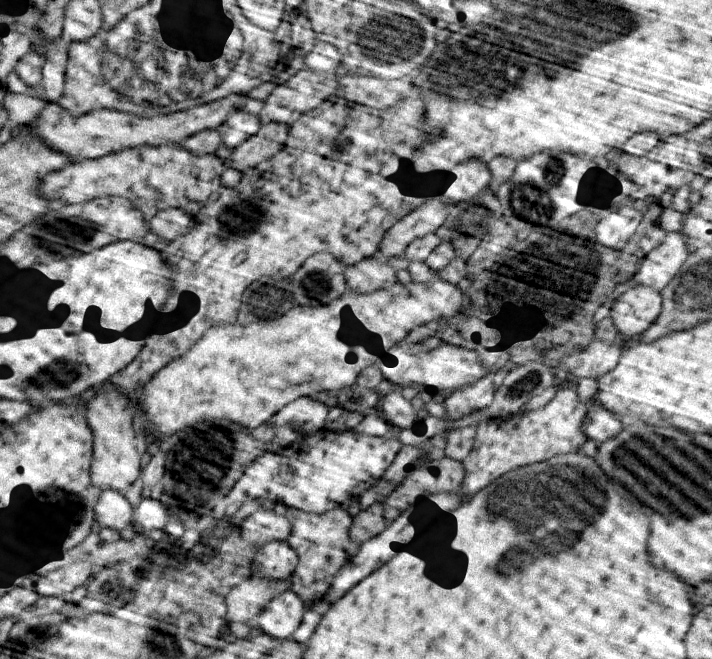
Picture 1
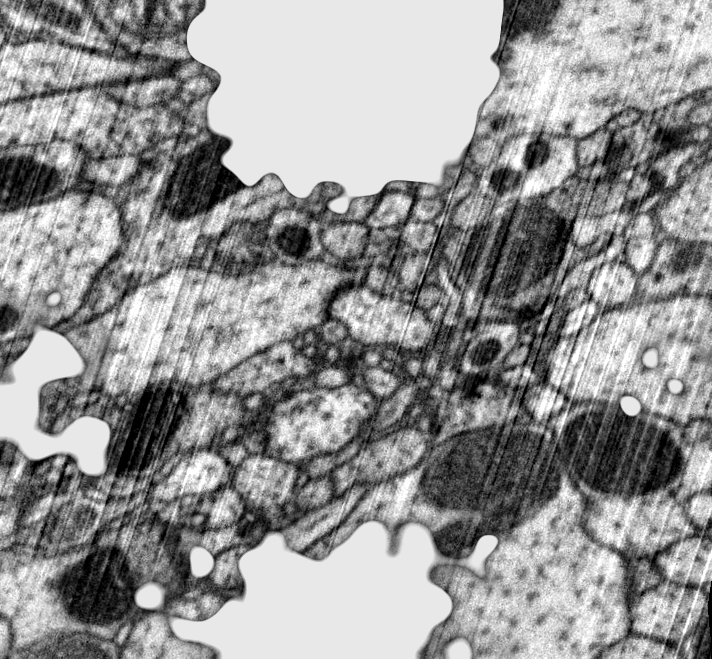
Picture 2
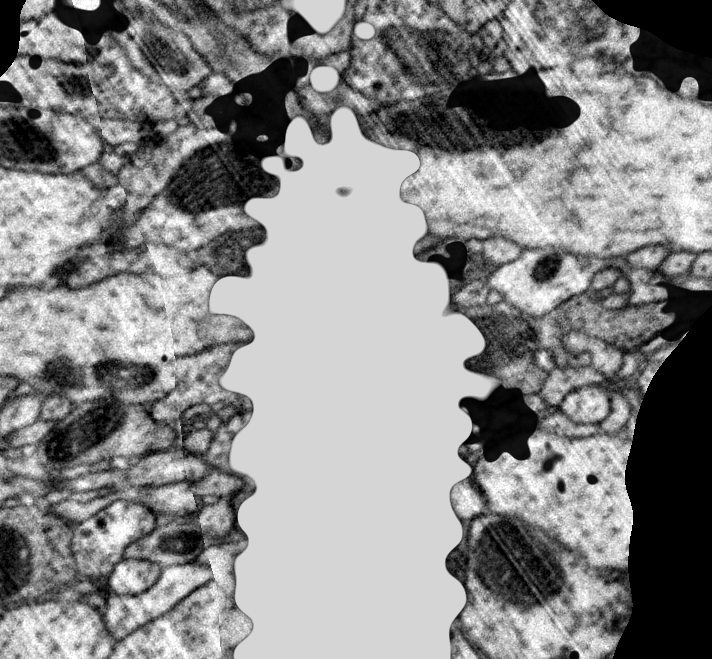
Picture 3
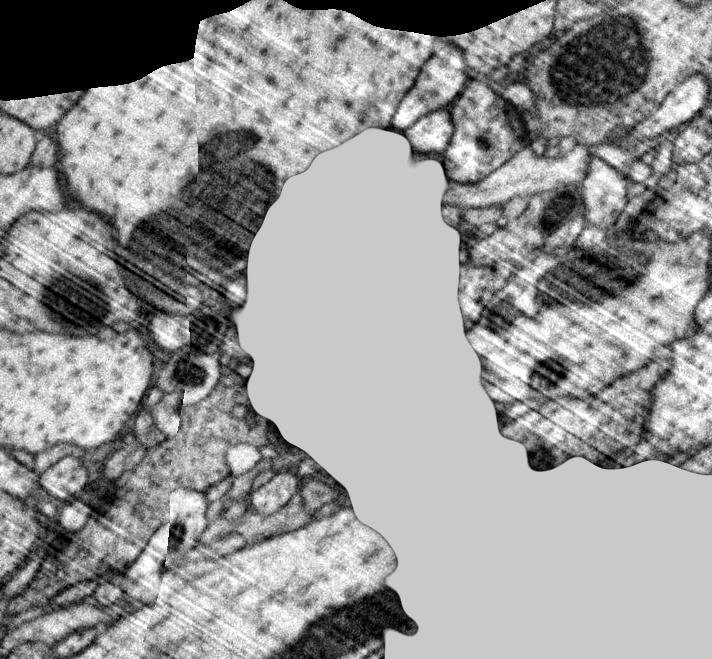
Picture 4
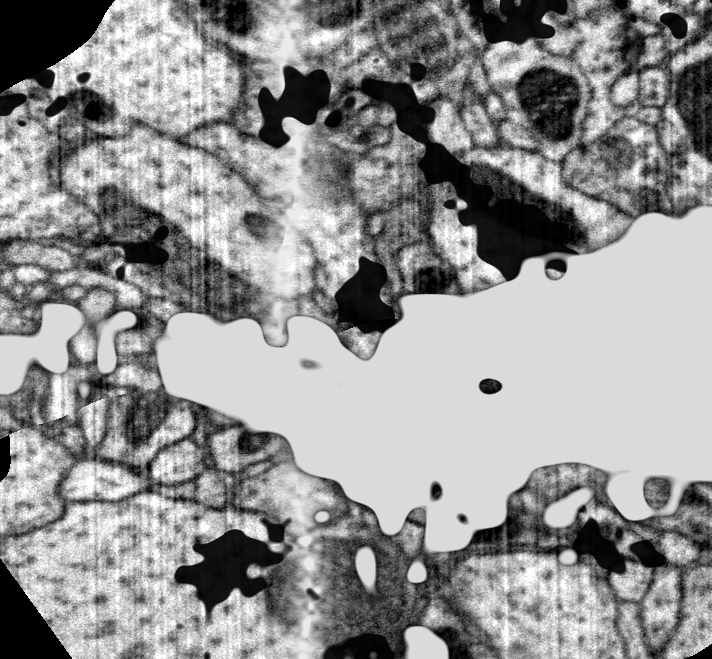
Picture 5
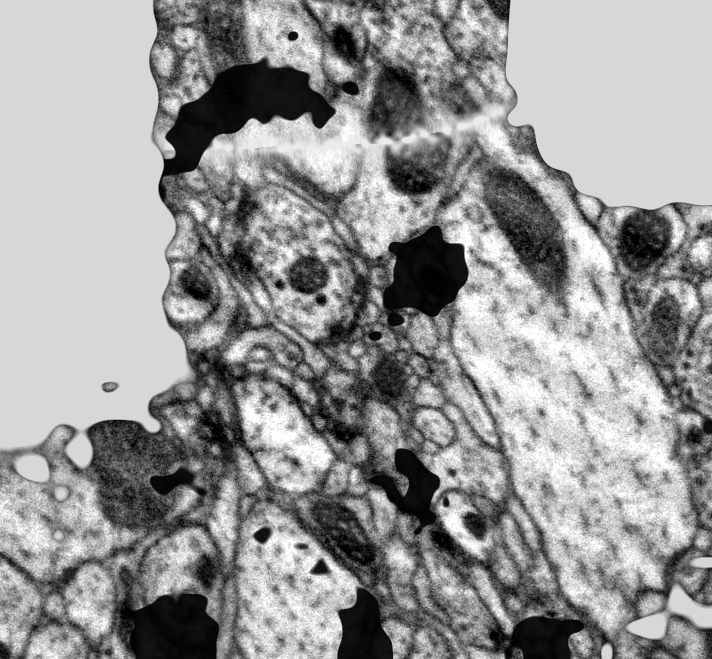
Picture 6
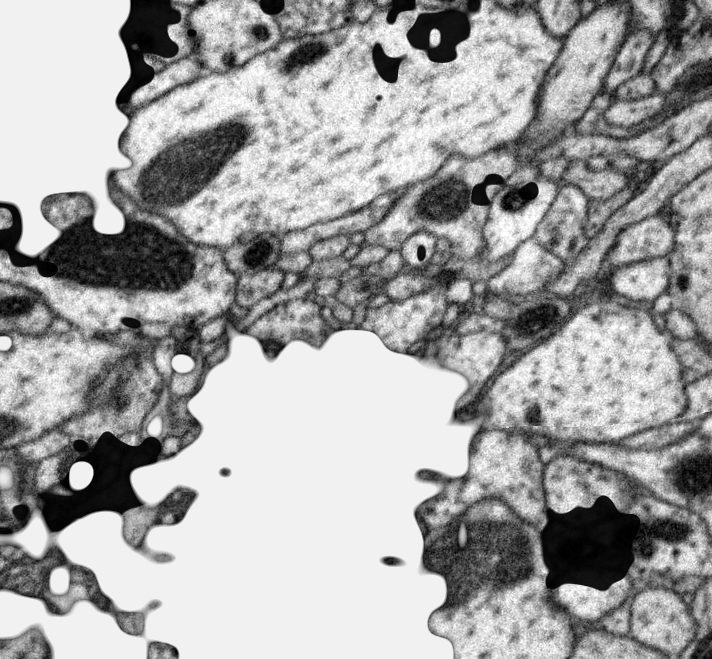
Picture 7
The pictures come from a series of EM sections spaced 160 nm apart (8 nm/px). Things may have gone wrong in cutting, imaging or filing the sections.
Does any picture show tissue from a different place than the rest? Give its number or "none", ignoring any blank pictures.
none

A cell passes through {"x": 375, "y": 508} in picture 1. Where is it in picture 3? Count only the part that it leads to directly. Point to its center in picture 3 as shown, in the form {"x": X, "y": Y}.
{"x": 217, "y": 520}

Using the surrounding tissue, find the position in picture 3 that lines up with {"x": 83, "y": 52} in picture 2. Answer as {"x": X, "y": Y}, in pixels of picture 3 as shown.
{"x": 149, "y": 17}

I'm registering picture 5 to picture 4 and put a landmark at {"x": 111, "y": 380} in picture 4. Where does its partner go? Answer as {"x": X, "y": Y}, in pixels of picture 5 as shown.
{"x": 524, "y": 591}

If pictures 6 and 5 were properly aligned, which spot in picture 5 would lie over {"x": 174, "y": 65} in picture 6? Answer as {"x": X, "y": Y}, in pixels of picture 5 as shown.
{"x": 101, "y": 262}

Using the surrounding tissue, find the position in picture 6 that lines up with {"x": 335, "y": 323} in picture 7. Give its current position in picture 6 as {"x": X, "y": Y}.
{"x": 351, "y": 342}

